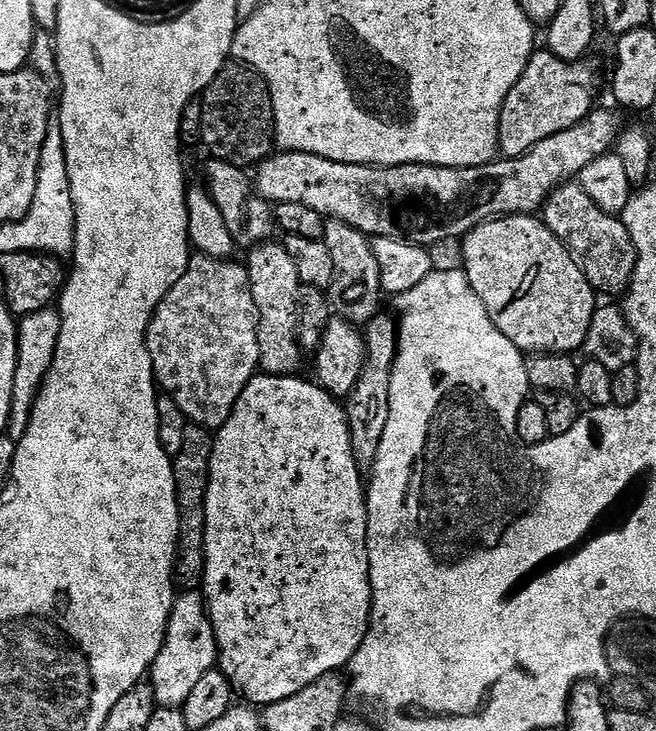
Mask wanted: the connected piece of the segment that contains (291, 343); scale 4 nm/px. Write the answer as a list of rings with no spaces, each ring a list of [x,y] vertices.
[[[280,242],[255,245],[247,256],[250,294],[254,294],[254,306],[258,310],[259,371],[269,376],[295,376],[301,371],[302,349],[298,335],[300,313],[296,307],[301,283],[298,270],[294,267],[294,258],[290,258]]]

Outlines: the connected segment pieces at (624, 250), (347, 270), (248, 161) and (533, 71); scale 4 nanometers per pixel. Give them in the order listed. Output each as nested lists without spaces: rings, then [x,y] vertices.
[[[569,182],[555,188],[548,195],[542,209],[544,224],[557,236],[568,251],[575,256],[580,269],[586,274],[590,286],[597,294],[616,298],[627,293],[632,277],[636,275],[636,247],[632,244],[630,230],[626,230],[623,219],[606,214],[578,182]]]
[[[328,220],[324,226],[324,245],[330,250],[334,262],[334,282],[326,289],[329,305],[335,315],[357,326],[367,326],[381,311],[380,267],[374,258],[372,242],[364,233],[359,232],[341,220]]]
[[[228,62],[220,68],[212,83],[205,85],[200,96],[202,139],[208,146],[213,159],[230,162],[243,168],[257,165],[271,155],[275,143],[275,124],[273,122],[273,100],[268,84],[247,65]]]
[[[547,50],[533,51],[522,78],[518,78],[514,90],[506,94],[506,102],[500,111],[499,155],[504,158],[525,156],[534,146],[538,146],[538,142],[542,142],[542,138],[550,138],[550,134],[562,134],[562,130],[570,130],[570,126],[582,122],[582,118],[586,118],[594,110],[597,103],[595,100],[596,72],[588,62],[563,60]]]

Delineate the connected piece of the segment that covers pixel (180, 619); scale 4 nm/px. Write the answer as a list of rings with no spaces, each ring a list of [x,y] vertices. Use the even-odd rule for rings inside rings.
[[[198,590],[181,591],[172,603],[171,616],[167,622],[163,648],[152,663],[149,683],[159,707],[183,707],[186,698],[198,684],[203,674],[213,671],[217,665],[216,635],[208,617],[207,601]]]

